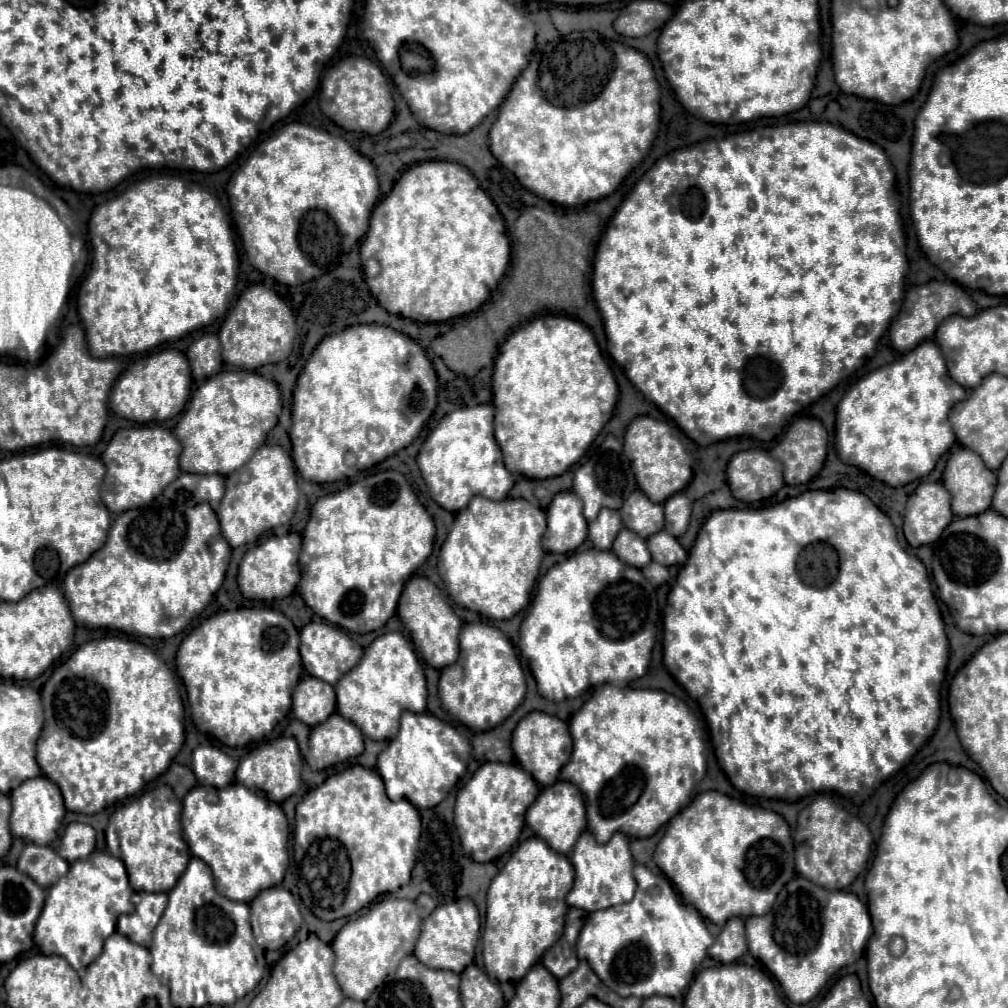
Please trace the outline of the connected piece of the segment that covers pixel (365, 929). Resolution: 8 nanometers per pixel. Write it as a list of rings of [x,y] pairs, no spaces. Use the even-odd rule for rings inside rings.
[[[383,899],[365,915],[359,915],[357,919],[345,923],[331,943],[337,957],[335,977],[345,997],[367,1001],[367,997],[385,981],[385,977],[395,973],[399,961],[413,953],[419,931],[421,917],[415,913],[415,905],[409,899]]]

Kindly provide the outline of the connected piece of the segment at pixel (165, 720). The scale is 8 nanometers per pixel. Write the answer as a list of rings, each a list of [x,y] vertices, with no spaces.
[[[105,637],[105,639],[89,641],[89,643],[81,645],[61,667],[55,669],[55,673],[43,685],[41,701],[43,701],[43,709],[45,709],[45,727],[43,727],[41,737],[37,741],[37,763],[43,769],[45,777],[49,777],[51,781],[55,781],[55,785],[59,785],[63,799],[65,799],[65,807],[75,813],[93,815],[93,813],[99,813],[117,801],[123,801],[134,796],[135,793],[139,793],[147,783],[151,783],[153,779],[157,779],[161,773],[167,771],[167,767],[171,765],[173,757],[179,753],[179,749],[183,747],[185,741],[183,701],[179,697],[173,671],[167,667],[167,663],[157,653],[153,653],[149,647],[145,647],[137,641],[131,641],[131,639]]]

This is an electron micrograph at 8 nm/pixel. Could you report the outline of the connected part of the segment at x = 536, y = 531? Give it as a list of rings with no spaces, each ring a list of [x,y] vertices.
[[[473,497],[469,505],[457,513],[455,525],[449,531],[441,553],[439,553],[439,575],[447,587],[449,597],[475,613],[481,613],[489,619],[511,619],[529,605],[533,585],[539,575],[539,565],[545,555],[541,547],[541,537],[545,533],[545,511],[531,505],[525,499],[503,499],[491,501],[487,497]]]

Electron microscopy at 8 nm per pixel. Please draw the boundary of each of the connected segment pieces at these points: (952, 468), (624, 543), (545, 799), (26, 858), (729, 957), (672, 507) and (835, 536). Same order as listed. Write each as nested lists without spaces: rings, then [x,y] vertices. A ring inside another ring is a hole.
[[[965,447],[955,449],[949,457],[949,461],[945,465],[945,473],[943,473],[943,485],[951,493],[953,513],[957,517],[971,517],[971,515],[979,515],[979,513],[987,511],[991,507],[991,499],[995,493],[995,481],[997,481],[997,475],[983,465],[983,459],[975,451],[965,449]]]
[[[621,529],[619,537],[615,539],[613,553],[627,565],[631,567],[645,567],[651,563],[651,555],[647,551],[645,539],[641,539],[637,533],[631,533],[629,529]]]
[[[557,781],[555,785],[545,787],[541,791],[541,795],[535,799],[535,803],[527,809],[525,821],[547,845],[551,845],[551,849],[555,849],[561,855],[569,855],[575,841],[587,827],[583,793],[579,793],[579,787],[571,785],[569,781]]]
[[[27,843],[17,869],[21,873],[27,873],[37,885],[43,885],[43,889],[49,889],[55,881],[59,881],[59,877],[63,877],[63,873],[67,873],[69,863],[63,861],[51,847],[43,847],[43,845],[35,845],[35,843]]]
[[[733,917],[725,923],[723,931],[719,933],[715,945],[709,949],[709,957],[713,957],[719,963],[733,963],[747,951],[745,941],[745,927],[741,917]]]
[[[677,493],[675,497],[669,497],[665,501],[665,521],[667,521],[665,529],[667,529],[667,533],[681,537],[687,531],[689,519],[691,519],[691,501],[683,493]]]
[[[839,487],[831,491],[807,491],[763,509],[713,511],[701,527],[697,545],[693,545],[667,597],[663,611],[663,661],[669,673],[699,701],[711,731],[717,761],[735,789],[755,797],[777,797],[783,801],[833,791],[853,803],[863,803],[933,735],[939,721],[939,689],[949,661],[949,641],[921,559],[905,553],[891,519],[869,497]]]

